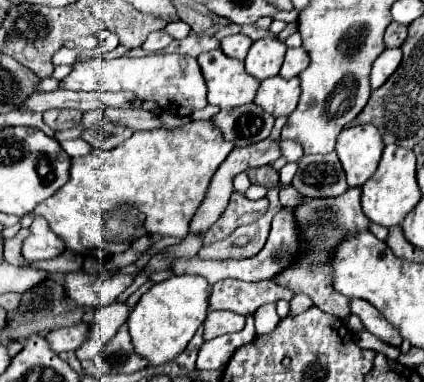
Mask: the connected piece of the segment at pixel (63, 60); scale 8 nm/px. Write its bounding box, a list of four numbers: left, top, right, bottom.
[53,48,79,66]

